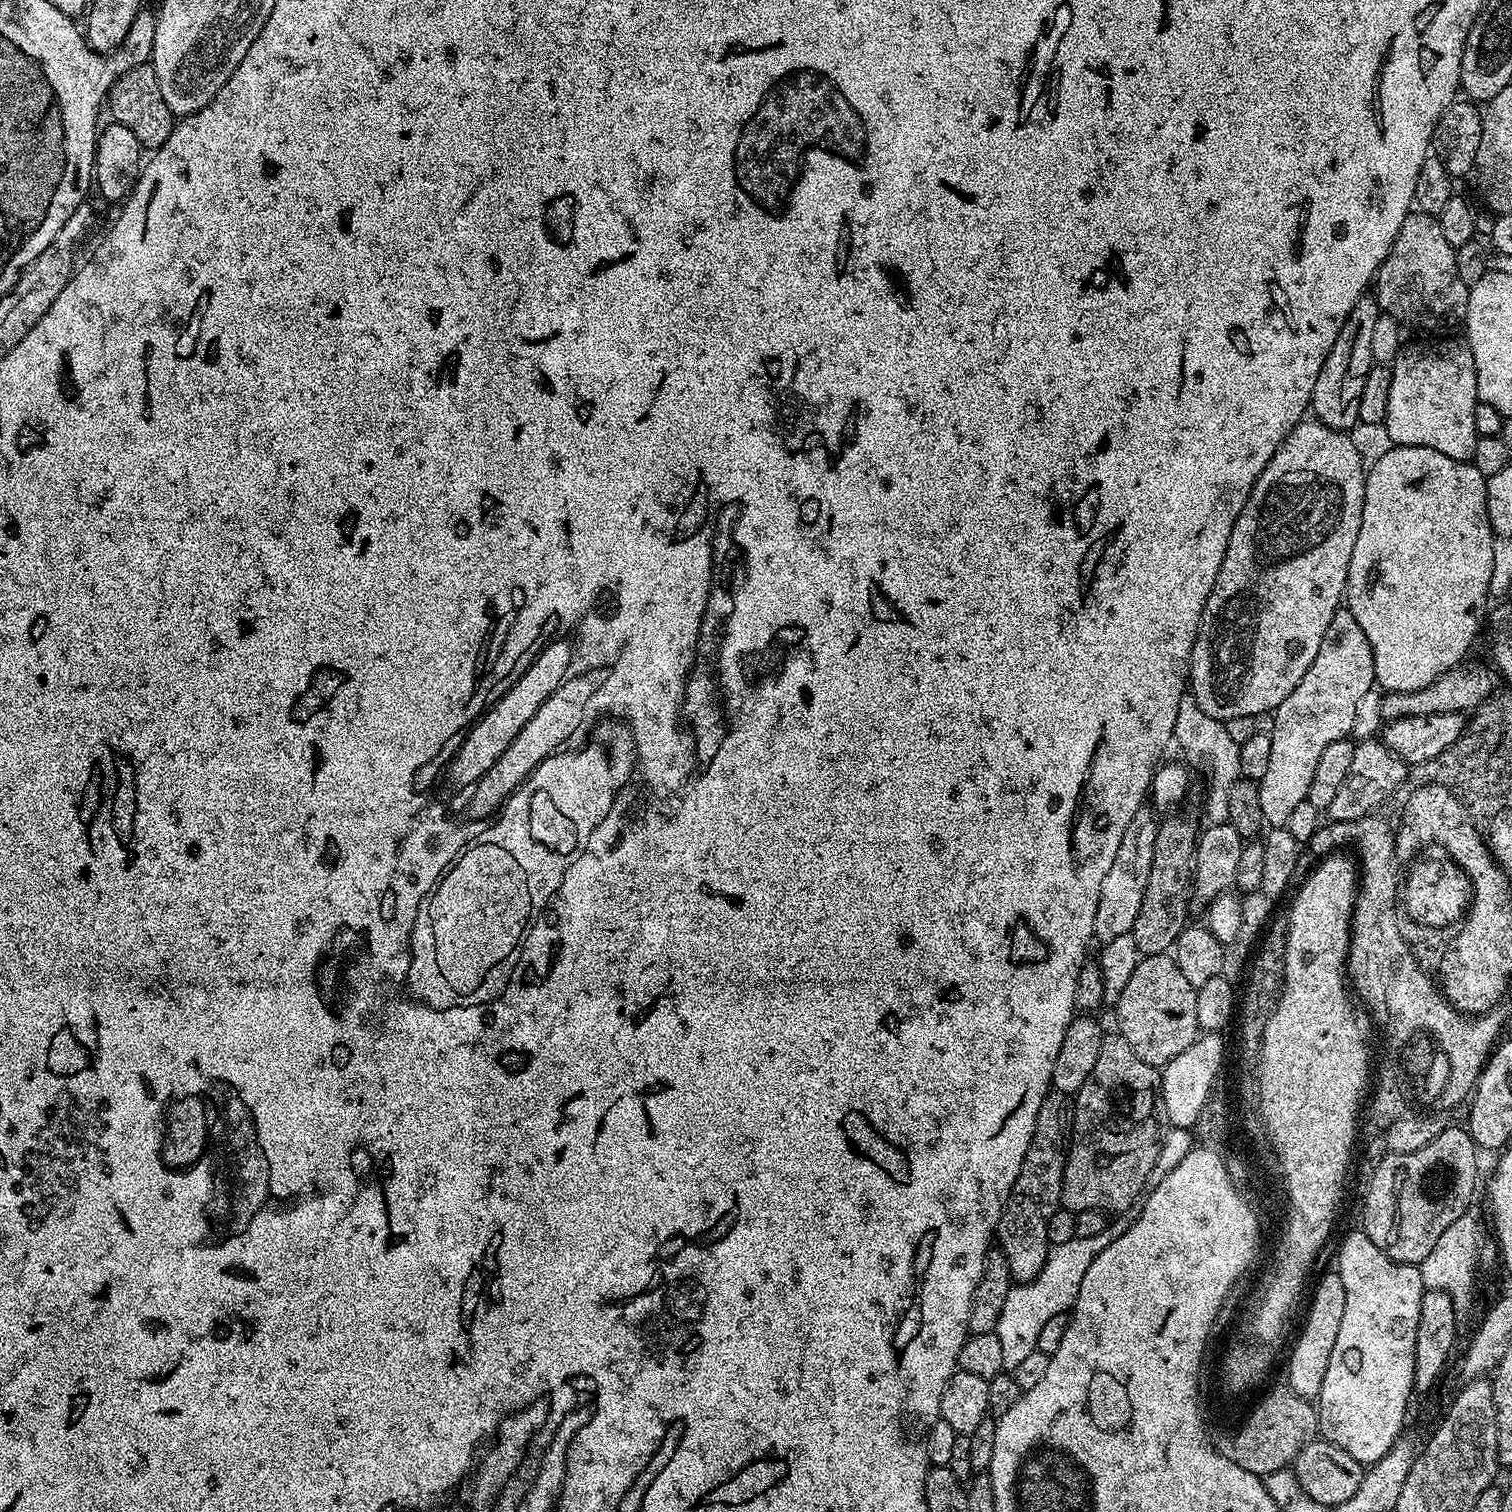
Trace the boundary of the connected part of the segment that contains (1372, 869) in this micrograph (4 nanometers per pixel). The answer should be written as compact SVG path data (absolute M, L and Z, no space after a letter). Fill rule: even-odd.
M1369 814L1361 819L1333 820L1323 823L1314 837L1308 840L1306 850L1301 851L1295 870L1298 874L1310 872L1319 858L1342 850L1344 846L1353 844L1360 861L1358 868L1355 906L1352 908L1351 942L1356 948L1364 948L1364 940L1372 944L1372 948L1384 948L1391 943L1386 908L1390 904L1390 894L1396 886L1398 862L1396 859L1395 831L1379 816Z

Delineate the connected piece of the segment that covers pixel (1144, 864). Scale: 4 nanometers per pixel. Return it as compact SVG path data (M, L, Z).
M1145 806L1130 818L1130 826L1126 826L1126 834L1122 834L1122 846L1118 846L1118 855L1114 857L1114 866L1110 866L1110 874L1106 874L1099 888L1098 912L1094 914L1092 927L1097 941L1107 942L1129 935L1134 918L1138 918L1138 910L1142 910L1150 866L1154 866L1154 838L1158 827L1158 820L1152 817L1151 811L1151 807Z

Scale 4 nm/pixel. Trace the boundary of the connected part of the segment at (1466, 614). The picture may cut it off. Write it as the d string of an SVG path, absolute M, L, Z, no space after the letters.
M1398 444L1389 449L1389 452L1382 453L1373 464L1371 461L1364 477L1362 526L1358 530L1358 542L1354 542L1354 554L1350 554L1346 607L1354 614L1358 626L1362 626L1366 639L1370 641L1370 650L1374 654L1376 684L1379 687L1382 686L1381 689L1384 692L1409 692L1430 686L1430 682L1449 672L1467 657L1464 655L1467 654L1468 647L1475 642L1476 635L1480 632L1480 623L1485 623L1486 609L1490 604L1488 583L1490 569L1494 566L1494 554L1490 551L1490 545L1494 539L1494 533L1486 510L1487 479L1469 461L1446 458L1446 454L1430 446Z

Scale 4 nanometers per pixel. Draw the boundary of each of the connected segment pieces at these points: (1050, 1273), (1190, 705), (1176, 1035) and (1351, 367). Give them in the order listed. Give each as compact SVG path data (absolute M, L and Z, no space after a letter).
M1113 1233L1094 1234L1094 1238L1075 1236L1070 1242L1053 1244L1049 1247L1048 1257L1032 1280L1013 1283L1012 1289L1006 1294L1006 1303L1002 1305L1002 1314L998 1318L996 1333L998 1346L1002 1350L1002 1366L1005 1370L1014 1370L1018 1362L1022 1362L1036 1351L1038 1334L1042 1334L1046 1322L1063 1312L1071 1313L1076 1305L1078 1290L1082 1286L1082 1278L1086 1270L1090 1270L1090 1262L1110 1246Z
M1186 692L1179 700L1178 716L1175 719L1173 732L1175 743L1190 756L1204 760L1210 768L1208 770L1208 800L1204 806L1208 824L1222 825L1229 820L1227 809L1227 795L1230 786L1241 779L1241 754L1240 746L1230 738L1226 731L1224 721L1211 718L1200 706L1197 699L1190 692Z
M1161 954L1159 956L1145 956L1130 974L1130 982L1122 989L1122 994L1114 1002L1116 1008L1116 1024L1118 1034L1130 1042L1130 1047L1142 1062L1153 1066L1168 1064L1172 1058L1178 1057L1188 1047L1192 1046L1201 1035L1202 1029L1198 1022L1198 1002L1196 1001L1196 988L1186 982L1182 970L1178 968L1175 955Z
M1362 294L1354 306L1350 306L1350 314L1346 314L1346 322L1342 322L1342 330L1338 330L1338 338L1334 338L1334 346L1330 346L1330 354L1322 362L1318 370L1318 378L1314 382L1310 412L1320 423L1330 426L1339 432L1348 432L1361 423L1359 418L1359 396L1366 383L1367 375L1374 365L1370 346L1374 325L1382 315L1376 305L1376 297Z

